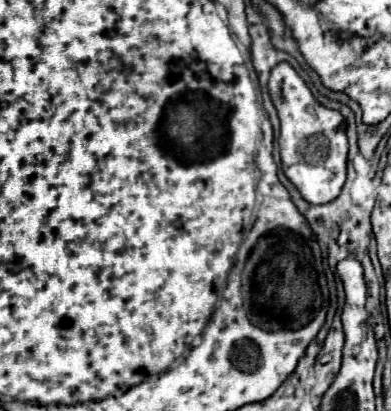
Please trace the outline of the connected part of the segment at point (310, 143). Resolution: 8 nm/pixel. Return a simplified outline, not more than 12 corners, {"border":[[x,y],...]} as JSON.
{"border":[[289,62],[271,70],[285,176],[311,204],[345,184],[341,112]]}

